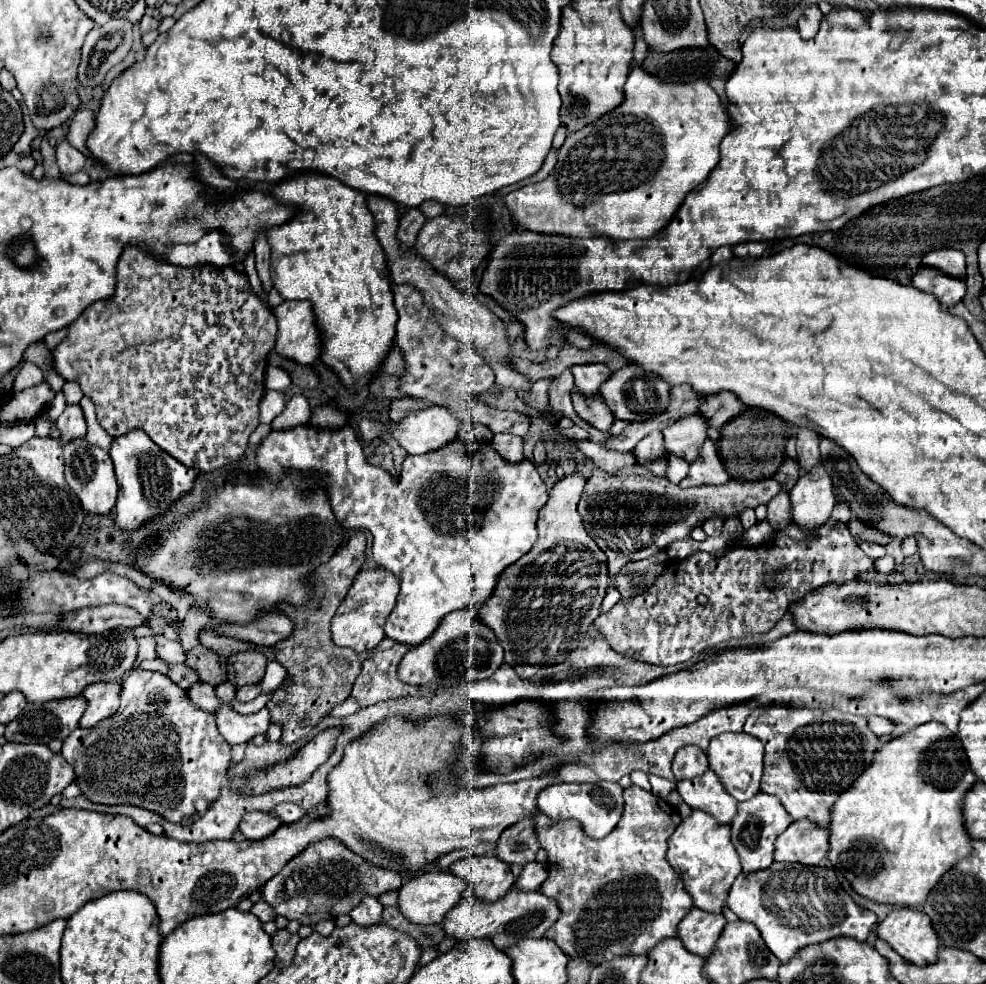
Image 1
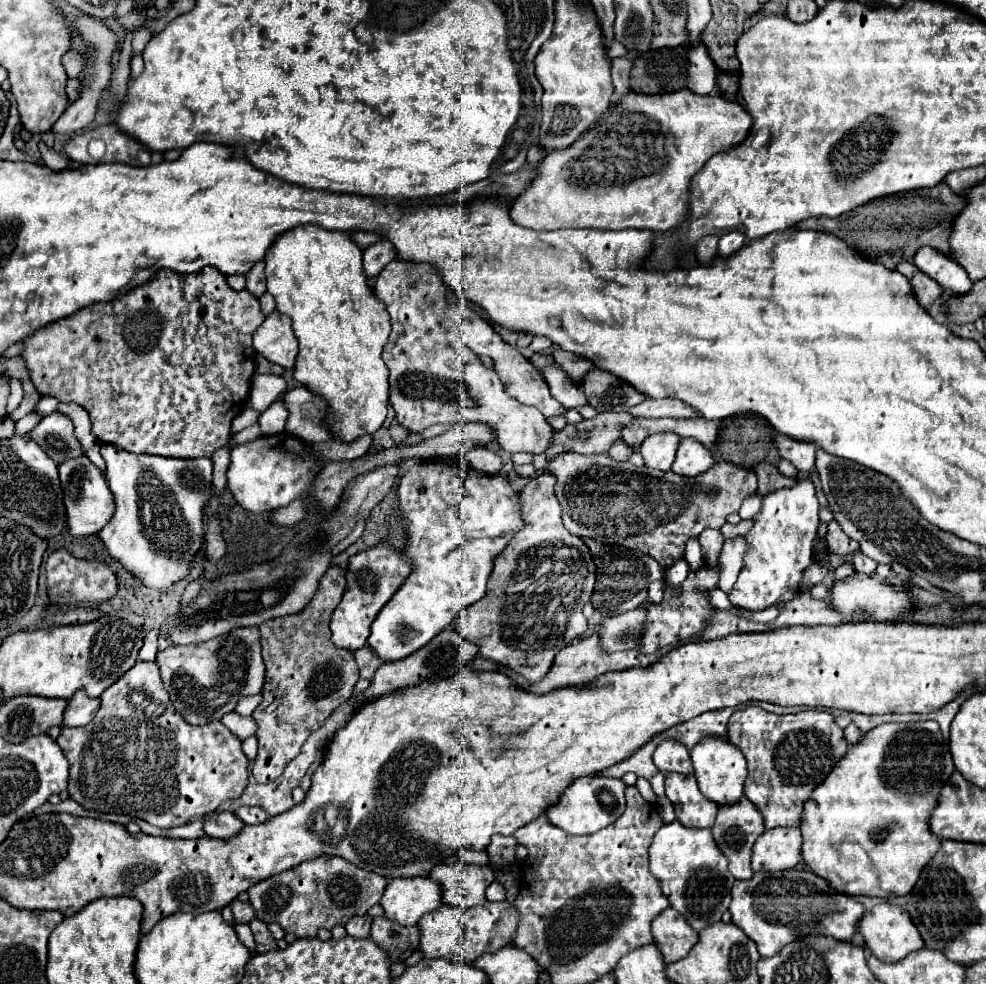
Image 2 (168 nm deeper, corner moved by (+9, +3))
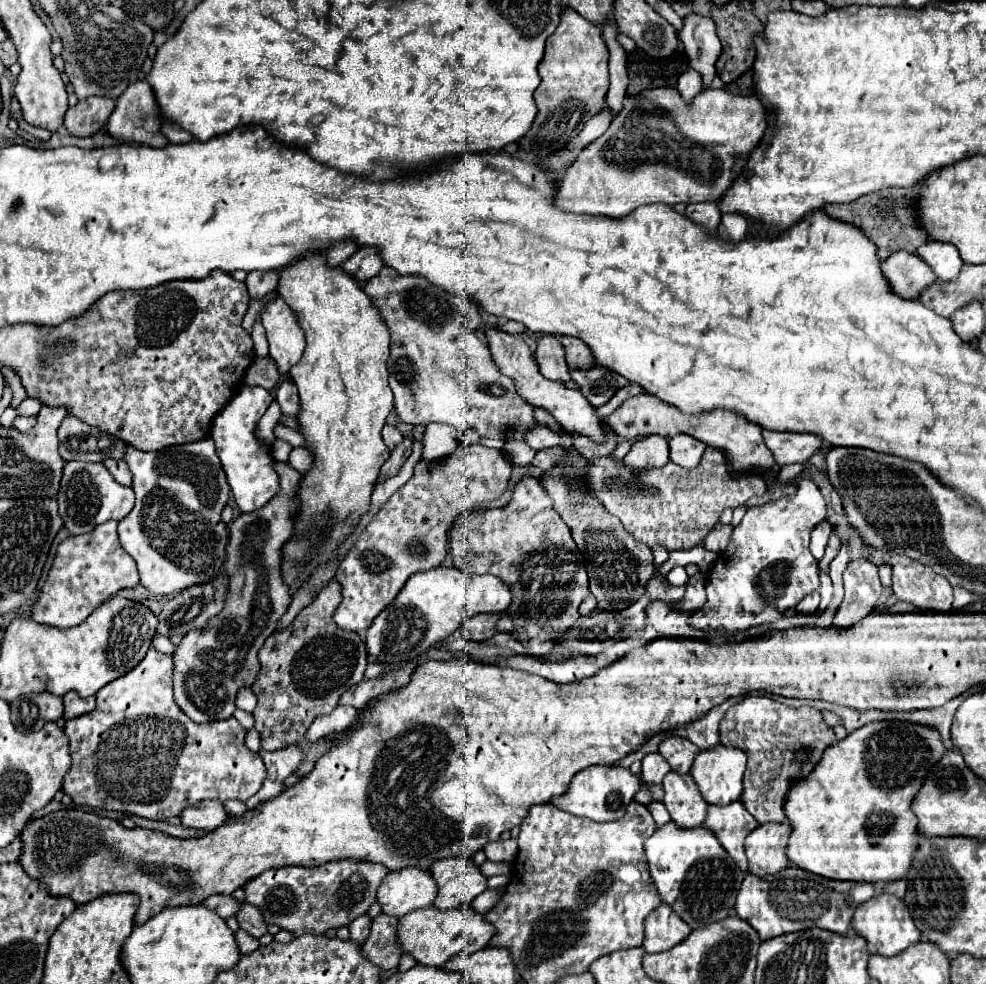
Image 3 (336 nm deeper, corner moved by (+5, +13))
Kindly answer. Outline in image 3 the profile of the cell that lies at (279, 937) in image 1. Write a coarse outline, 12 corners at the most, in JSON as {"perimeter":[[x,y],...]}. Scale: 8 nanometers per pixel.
{"perimeter":[[242,903],[236,919],[252,937],[266,935],[262,913]]}

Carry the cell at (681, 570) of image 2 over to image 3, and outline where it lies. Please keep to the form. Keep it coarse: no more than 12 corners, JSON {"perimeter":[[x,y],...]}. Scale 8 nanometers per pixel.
{"perimeter":[[674,567],[668,573],[672,585],[686,585],[688,575],[684,567]]}

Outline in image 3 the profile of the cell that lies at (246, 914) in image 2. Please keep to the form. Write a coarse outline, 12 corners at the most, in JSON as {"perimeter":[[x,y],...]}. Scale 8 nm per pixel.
{"perimeter":[[210,895],[202,905],[222,919],[232,917],[240,903],[232,895]]}

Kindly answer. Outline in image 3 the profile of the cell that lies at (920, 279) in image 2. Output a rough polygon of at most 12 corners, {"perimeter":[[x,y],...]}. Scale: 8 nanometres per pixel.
{"perimeter":[[896,251],[882,261],[890,289],[916,299],[936,279],[922,259]]}

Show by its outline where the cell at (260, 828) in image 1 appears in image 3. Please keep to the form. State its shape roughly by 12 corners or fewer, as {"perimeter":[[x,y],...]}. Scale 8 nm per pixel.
{"perimeter":[[222,803],[186,807],[184,827],[214,831],[228,819]]}

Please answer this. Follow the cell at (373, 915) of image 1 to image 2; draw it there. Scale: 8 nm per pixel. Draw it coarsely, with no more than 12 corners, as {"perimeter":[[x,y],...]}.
{"perimeter":[[356,915],[346,923],[352,937],[370,935],[370,915]]}

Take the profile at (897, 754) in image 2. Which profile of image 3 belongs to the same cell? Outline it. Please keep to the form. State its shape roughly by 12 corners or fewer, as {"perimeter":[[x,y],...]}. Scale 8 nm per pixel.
{"perimeter":[[868,723],[794,779],[788,861],[902,879],[934,729]]}

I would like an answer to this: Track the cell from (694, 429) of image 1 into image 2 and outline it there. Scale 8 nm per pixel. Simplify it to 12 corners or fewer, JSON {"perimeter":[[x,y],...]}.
{"perimeter":[[656,433],[644,439],[646,467],[668,471],[680,437]]}

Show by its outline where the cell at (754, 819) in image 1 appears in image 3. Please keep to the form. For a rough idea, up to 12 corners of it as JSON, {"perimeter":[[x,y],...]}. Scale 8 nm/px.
{"perimeter":[[740,801],[710,805],[702,827],[712,831],[742,871],[744,839],[758,827]]}

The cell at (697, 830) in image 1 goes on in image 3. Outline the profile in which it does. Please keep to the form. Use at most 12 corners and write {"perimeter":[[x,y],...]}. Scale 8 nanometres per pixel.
{"perimeter":[[704,827],[646,839],[662,903],[692,929],[722,921],[746,873]]}

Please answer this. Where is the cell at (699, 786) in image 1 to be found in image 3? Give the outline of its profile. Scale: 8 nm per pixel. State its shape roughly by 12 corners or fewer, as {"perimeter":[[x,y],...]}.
{"perimeter":[[690,775],[664,777],[664,807],[678,827],[698,827],[706,803]]}

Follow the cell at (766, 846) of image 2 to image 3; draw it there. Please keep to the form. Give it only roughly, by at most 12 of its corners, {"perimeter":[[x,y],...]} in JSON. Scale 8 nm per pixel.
{"perimeter":[[766,823],[746,837],[748,873],[788,865],[788,823]]}

